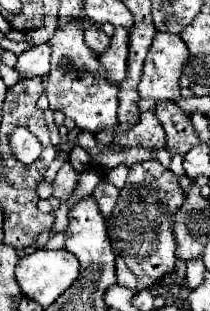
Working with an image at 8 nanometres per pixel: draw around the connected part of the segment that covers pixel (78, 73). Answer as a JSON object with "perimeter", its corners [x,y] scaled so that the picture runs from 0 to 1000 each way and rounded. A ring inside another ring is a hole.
{"perimeter":[[[343,64],[314,90],[276,90],[238,129],[248,141],[248,225],[219,257],[219,302],[248,354],[295,354],[362,392],[381,418],[457,424],[476,412],[562,399],[562,296],[571,277],[486,244],[476,193],[400,135],[390,64]]]}

